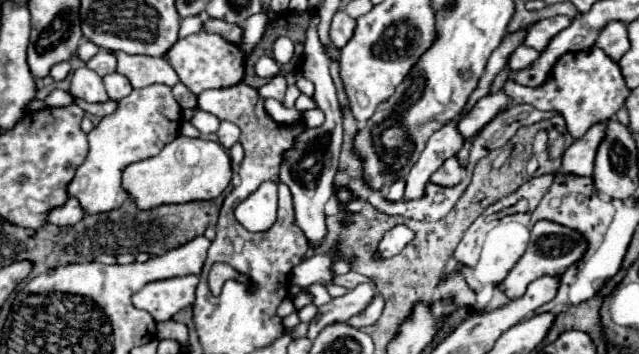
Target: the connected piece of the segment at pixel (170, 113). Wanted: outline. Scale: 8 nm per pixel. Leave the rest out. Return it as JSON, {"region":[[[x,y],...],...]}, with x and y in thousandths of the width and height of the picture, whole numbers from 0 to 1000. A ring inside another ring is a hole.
{"region":[[[236,237],[208,254],[199,277],[186,282],[183,311],[158,333],[158,345],[136,379],[139,435],[121,475],[117,503],[105,531],[108,554],[117,554],[136,605],[186,588],[196,565],[202,565],[202,542],[196,542],[189,520],[192,480],[208,458],[243,441],[258,407],[264,407],[264,395],[274,395],[286,339],[283,316],[286,305],[271,277],[268,249],[255,237]]]}

